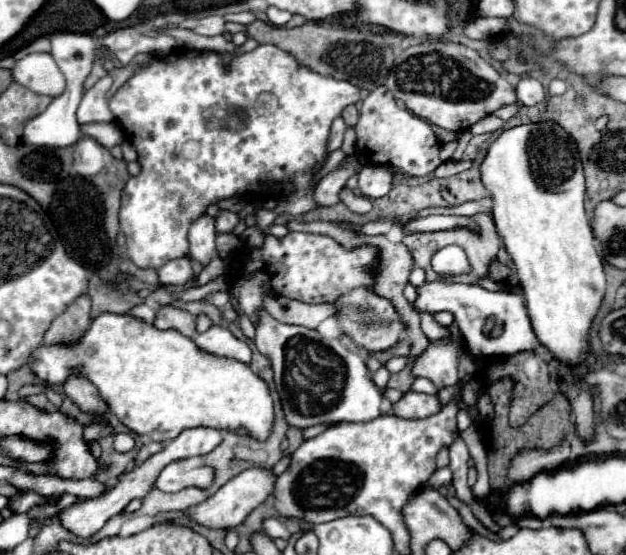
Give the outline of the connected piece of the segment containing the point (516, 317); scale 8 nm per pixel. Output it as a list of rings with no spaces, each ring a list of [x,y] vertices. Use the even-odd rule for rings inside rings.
[[[430,282],[418,288],[418,310],[428,310],[428,312],[440,312],[448,310],[454,314],[458,328],[462,330],[468,350],[474,356],[512,356],[518,352],[542,352],[548,354],[548,348],[538,342],[534,336],[528,310],[524,304],[524,298],[514,292],[490,292],[482,286],[476,284],[446,284],[446,282]],[[488,316],[496,316],[504,324],[504,332],[498,338],[484,336],[482,328]]]

